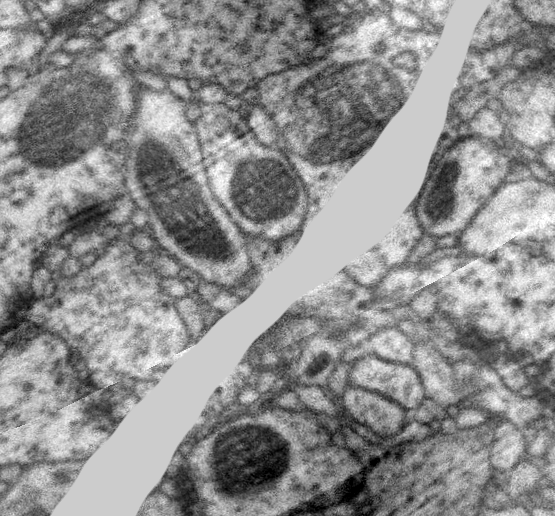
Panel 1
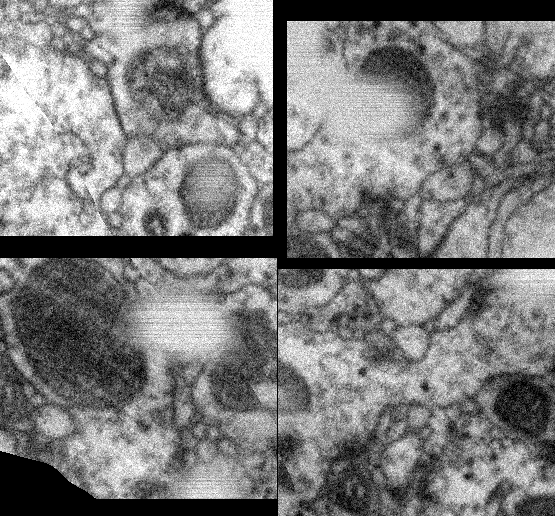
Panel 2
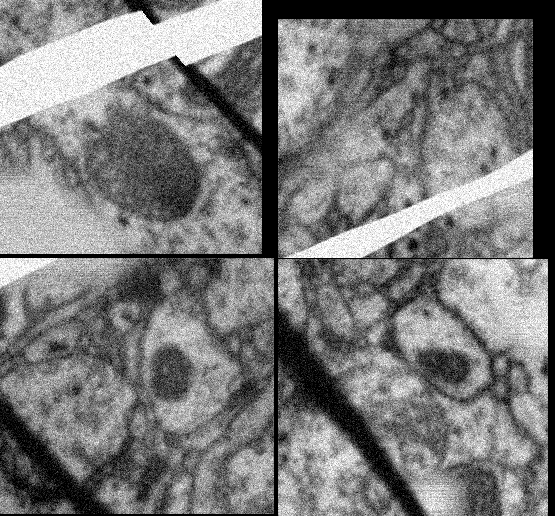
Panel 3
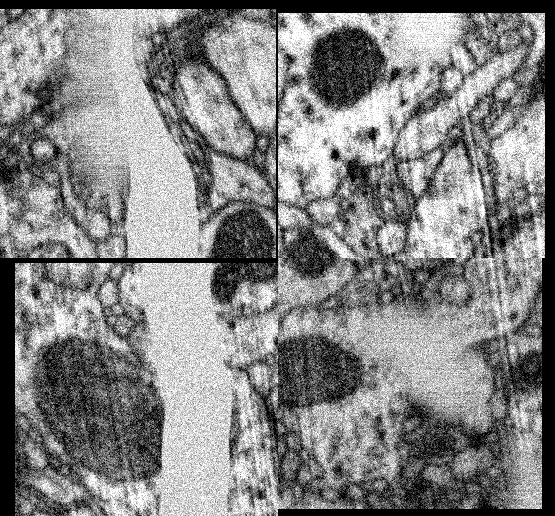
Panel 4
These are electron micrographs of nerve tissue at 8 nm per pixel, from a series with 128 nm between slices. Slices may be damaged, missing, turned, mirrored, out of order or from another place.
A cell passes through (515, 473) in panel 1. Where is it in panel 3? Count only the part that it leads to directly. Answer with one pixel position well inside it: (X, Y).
(460, 27)

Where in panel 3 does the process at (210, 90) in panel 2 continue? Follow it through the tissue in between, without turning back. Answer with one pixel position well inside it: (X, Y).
(442, 349)

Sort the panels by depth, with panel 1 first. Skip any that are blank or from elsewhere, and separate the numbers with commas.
1, 3, 4, 2

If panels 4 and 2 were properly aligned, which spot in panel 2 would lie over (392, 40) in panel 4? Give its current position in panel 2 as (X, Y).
(443, 80)

